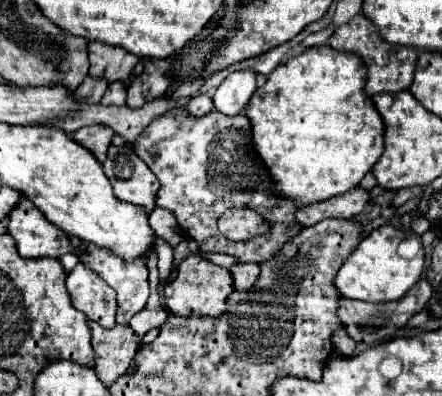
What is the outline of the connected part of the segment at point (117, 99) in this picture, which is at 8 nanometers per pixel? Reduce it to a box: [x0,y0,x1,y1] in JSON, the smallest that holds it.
[101,82,127,106]

